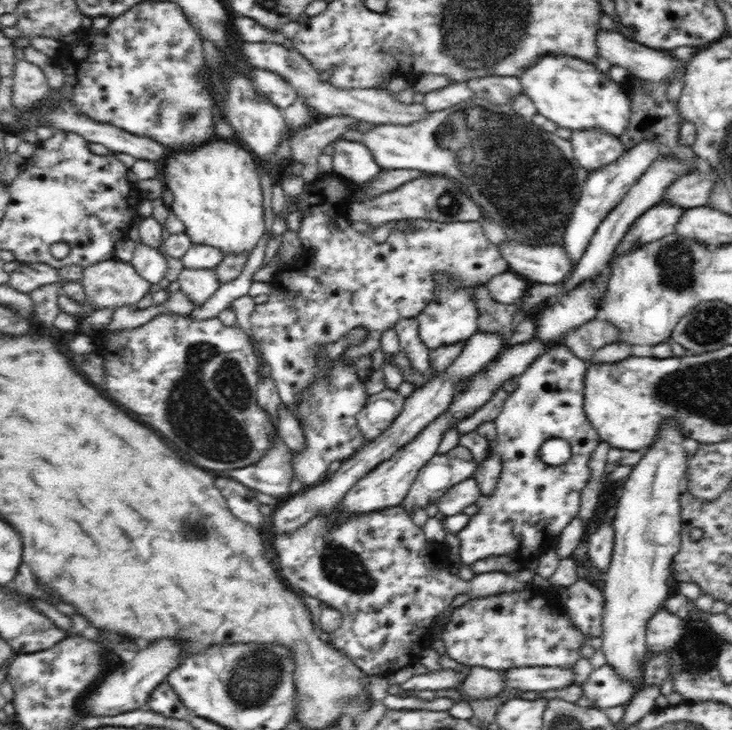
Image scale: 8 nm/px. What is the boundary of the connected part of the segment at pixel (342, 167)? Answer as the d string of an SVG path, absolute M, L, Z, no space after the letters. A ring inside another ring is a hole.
M342 138L334 142L332 172L336 175L360 185L374 179L380 170L368 147Z

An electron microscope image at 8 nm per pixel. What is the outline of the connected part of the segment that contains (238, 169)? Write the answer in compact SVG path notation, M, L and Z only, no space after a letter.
M215 137L214 140L208 140L193 149L182 149L179 151L169 150L170 154L165 158L164 164L160 169L160 178L164 182L164 186L172 191L173 202L170 205L170 211L173 212L185 226L185 233L190 236L193 244L196 245L210 245L211 247L216 247L222 250L222 256L230 254L235 255L236 253L244 253L244 255L249 256L258 244L258 240L262 238L264 234L264 207L262 207L262 186L260 185L260 179L256 171L257 161L253 156L252 152L237 138L233 139L221 139Z

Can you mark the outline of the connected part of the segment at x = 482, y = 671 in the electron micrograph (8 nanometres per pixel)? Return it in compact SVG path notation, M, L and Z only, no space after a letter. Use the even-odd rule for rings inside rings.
M470 667L470 674L458 684L461 695L470 698L492 698L502 692L505 686L503 671L493 671L482 667Z

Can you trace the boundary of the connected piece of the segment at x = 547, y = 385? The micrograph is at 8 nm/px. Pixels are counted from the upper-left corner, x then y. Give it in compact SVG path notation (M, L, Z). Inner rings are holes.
M560 342L548 345L545 351L518 375L516 389L508 394L500 414L494 420L498 433L496 452L502 465L501 476L492 495L481 495L476 500L480 511L458 531L461 563L471 565L489 556L508 555L517 559L522 568L526 568L525 562L548 552L557 544L564 527L579 515L582 490L590 480L589 458L601 441L583 407L587 364L587 361L576 357L564 342ZM550 438L564 438L570 443L571 456L566 464L548 467L539 459L540 445Z

